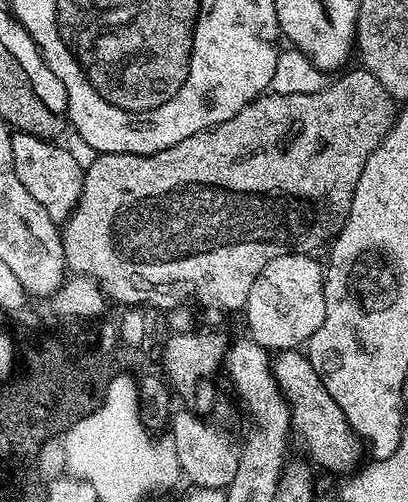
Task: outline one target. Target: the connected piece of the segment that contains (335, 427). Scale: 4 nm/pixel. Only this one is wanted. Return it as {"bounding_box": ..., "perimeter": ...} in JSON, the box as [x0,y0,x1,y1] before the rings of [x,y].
{"bounding_box":[273,349,365,475],"perimeter":[[[298,349],[282,351],[274,359],[273,369],[279,390],[287,399],[287,409],[291,411],[292,431],[297,438],[299,434],[303,441],[303,450],[308,454],[306,457],[320,471],[332,470],[335,474],[344,473],[343,475],[354,471],[360,465],[359,457],[365,454],[364,443],[352,432],[351,425],[345,420],[345,412],[337,408],[337,400],[325,392],[325,384],[306,353]]]}

